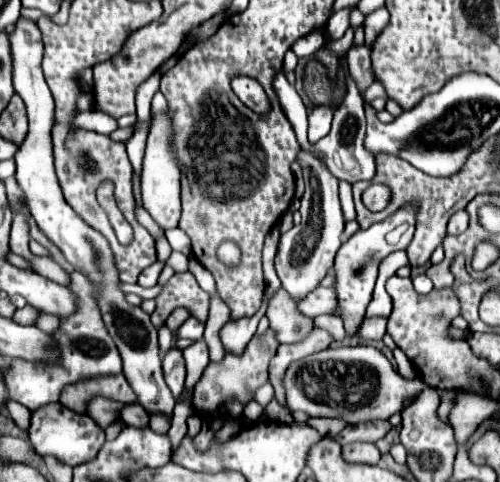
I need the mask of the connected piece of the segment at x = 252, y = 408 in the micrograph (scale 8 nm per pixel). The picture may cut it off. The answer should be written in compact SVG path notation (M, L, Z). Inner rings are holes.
M249 401L249 403L245 405L243 417L245 417L245 419L249 419L249 421L259 421L261 413L263 413L263 407L261 407L259 403L255 403L255 401Z

